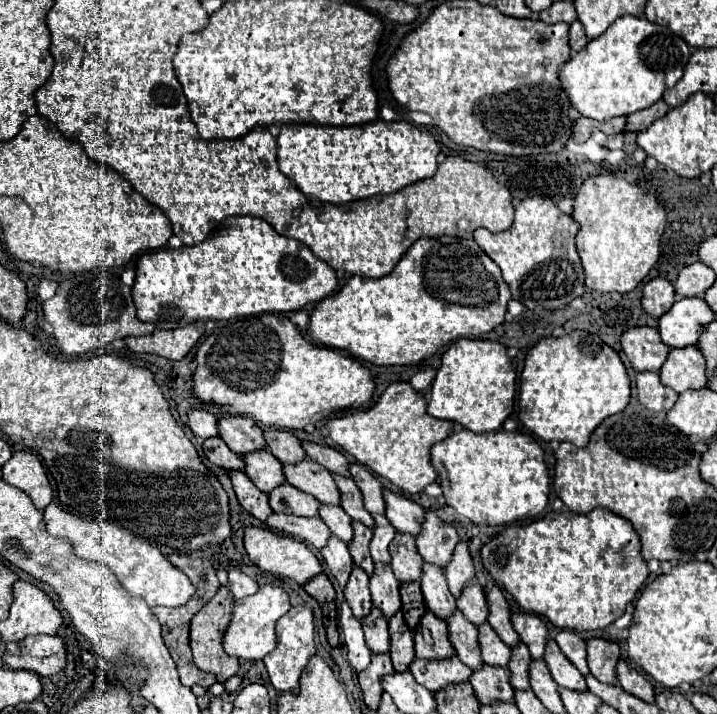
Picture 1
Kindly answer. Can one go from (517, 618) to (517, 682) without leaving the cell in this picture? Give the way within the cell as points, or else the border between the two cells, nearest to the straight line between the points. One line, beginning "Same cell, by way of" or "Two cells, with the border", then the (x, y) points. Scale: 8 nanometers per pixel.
Two cells, with the border (520, 642), (524, 642), (528, 646), (531, 658)

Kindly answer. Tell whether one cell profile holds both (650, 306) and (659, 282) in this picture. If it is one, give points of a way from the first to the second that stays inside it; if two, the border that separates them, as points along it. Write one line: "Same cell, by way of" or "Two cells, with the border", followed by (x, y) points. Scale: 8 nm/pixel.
Same cell, by way of (655, 306)

